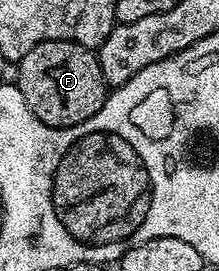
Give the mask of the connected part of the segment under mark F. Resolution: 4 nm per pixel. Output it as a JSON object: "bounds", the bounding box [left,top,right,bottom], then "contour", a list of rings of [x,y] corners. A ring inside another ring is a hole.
{"bounds":[16,41,108,129],"contour":[[[45,41],[24,59],[17,62],[18,78],[16,84],[22,92],[24,103],[44,123],[53,129],[67,129],[92,119],[96,111],[106,101],[108,86],[100,71],[100,63],[95,50],[86,49],[74,41]]]}

